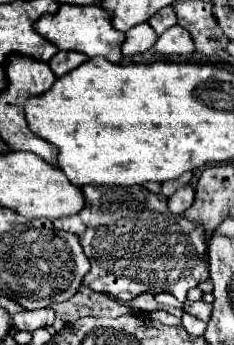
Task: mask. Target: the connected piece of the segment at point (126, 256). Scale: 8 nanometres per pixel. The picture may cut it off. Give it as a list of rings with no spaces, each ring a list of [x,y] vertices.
[[[82,186],[82,192],[86,196],[86,208],[76,216],[54,220],[54,226],[78,236],[84,254],[90,260],[90,272],[82,282],[84,286],[114,296],[120,302],[130,302],[142,292],[170,292],[180,302],[186,302],[186,292],[210,278],[204,228],[192,224],[192,220],[186,220],[184,216],[174,216],[162,194],[152,194],[144,186]]]

